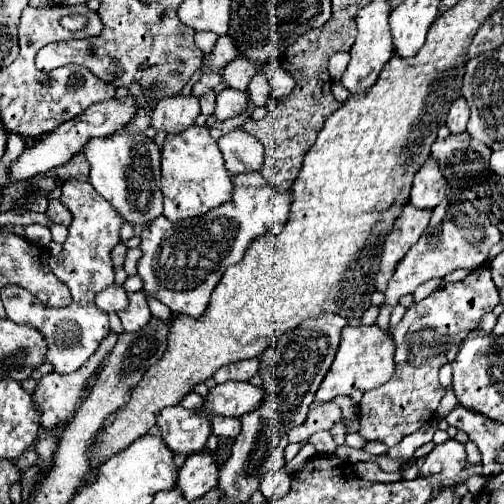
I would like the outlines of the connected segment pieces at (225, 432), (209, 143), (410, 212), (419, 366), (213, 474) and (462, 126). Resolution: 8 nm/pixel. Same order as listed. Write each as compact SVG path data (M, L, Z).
M218 416L216 424L212 424L212 428L214 428L216 436L236 438L242 432L242 422L238 418L222 418L222 416Z
M190 126L180 134L168 134L162 146L162 194L164 216L170 222L202 216L232 198L230 174L216 140L206 126Z
M406 202L400 212L400 218L396 218L396 224L384 238L380 250L380 270L376 274L376 290L386 290L386 284L394 274L396 264L400 262L400 258L404 258L408 248L418 242L420 234L430 222L430 214L432 210L416 210L410 202Z
M476 268L464 280L444 282L428 298L412 304L398 326L392 330L396 358L404 358L404 362L396 364L396 372L386 384L362 394L358 406L358 434L366 440L378 440L392 448L404 436L416 432L424 422L428 422L444 396L444 388L438 382L438 370L446 364L448 346L462 342L478 326L476 322L498 302L500 296L492 282L490 270Z
M210 450L194 452L186 458L178 472L178 488L188 502L204 496L210 488L218 484L218 466Z
M460 96L456 102L452 102L450 106L450 112L448 112L448 120L446 120L446 126L452 134L458 134L458 132L464 132L466 130L466 122L468 122L468 116L470 116L470 108L468 104L464 102L464 98Z

